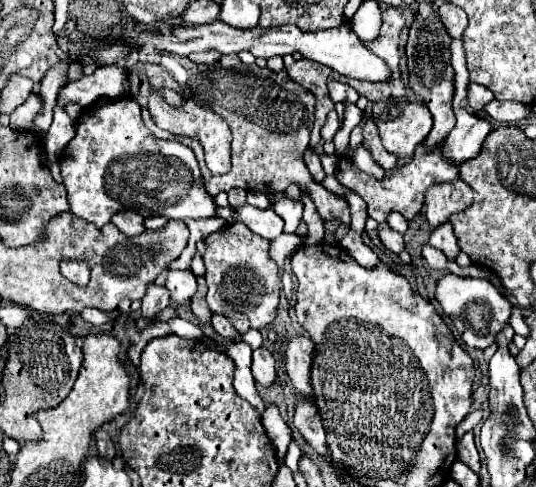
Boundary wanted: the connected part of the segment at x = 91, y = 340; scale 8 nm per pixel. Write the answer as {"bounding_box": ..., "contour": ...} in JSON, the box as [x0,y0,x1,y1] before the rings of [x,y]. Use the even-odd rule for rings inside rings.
{"bounding_box":[20,334,130,468],"contour":[[[100,334],[84,338],[84,362],[72,392],[56,408],[34,414],[42,426],[42,438],[38,442],[20,446],[22,460],[26,460],[26,464],[42,464],[42,468],[46,468],[46,464],[58,464],[58,460],[62,460],[62,464],[70,464],[70,468],[82,466],[82,460],[88,458],[92,430],[110,422],[128,408],[130,376],[124,364],[118,360],[118,350],[120,342],[112,336]]]}

